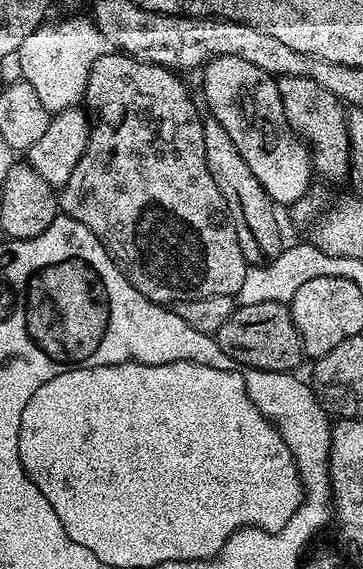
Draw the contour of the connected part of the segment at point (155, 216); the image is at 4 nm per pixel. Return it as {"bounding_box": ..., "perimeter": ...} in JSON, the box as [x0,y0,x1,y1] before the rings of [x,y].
{"bounding_box":[58,51,248,306],"perimeter":[[[108,51],[92,67],[86,84],[85,104],[91,105],[98,112],[98,121],[93,122],[90,138],[86,140],[84,151],[68,179],[68,183],[61,186],[58,193],[58,204],[61,212],[67,217],[84,223],[88,231],[106,249],[106,252],[118,262],[136,291],[140,291],[150,301],[157,301],[160,305],[173,306],[179,301],[188,299],[204,299],[208,295],[228,295],[234,297],[244,284],[245,273],[248,268],[244,252],[241,250],[240,239],[237,238],[236,227],[230,219],[230,213],[226,209],[224,195],[220,193],[217,183],[212,179],[208,171],[207,160],[204,151],[204,120],[203,114],[198,114],[186,85],[181,81],[177,72],[165,69],[163,65],[151,65],[148,61],[137,61],[121,51]]]}

